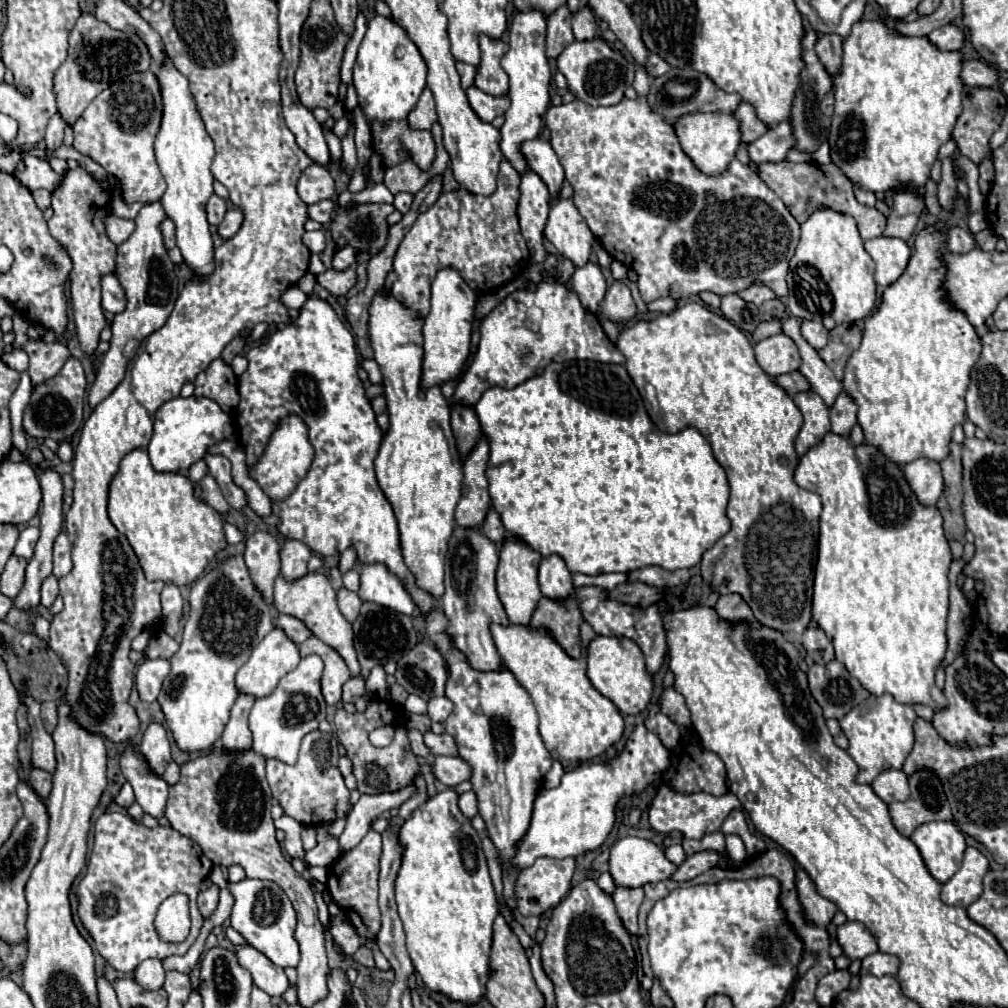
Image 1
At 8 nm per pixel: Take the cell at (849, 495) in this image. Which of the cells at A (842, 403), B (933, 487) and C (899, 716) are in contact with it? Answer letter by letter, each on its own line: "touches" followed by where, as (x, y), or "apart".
A: touches (838, 433)
B: touches (914, 491)
C: touches (893, 698)

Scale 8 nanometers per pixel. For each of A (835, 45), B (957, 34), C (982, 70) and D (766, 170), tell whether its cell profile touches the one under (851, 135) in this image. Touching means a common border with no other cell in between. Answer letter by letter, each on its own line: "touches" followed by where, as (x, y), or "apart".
A: touches (841, 57)
B: touches (939, 47)
C: touches (961, 72)
D: touches (842, 172)

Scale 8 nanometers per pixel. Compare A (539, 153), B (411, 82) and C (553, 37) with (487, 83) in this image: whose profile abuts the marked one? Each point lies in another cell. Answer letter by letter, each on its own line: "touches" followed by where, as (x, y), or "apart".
A: apart
B: apart
C: apart

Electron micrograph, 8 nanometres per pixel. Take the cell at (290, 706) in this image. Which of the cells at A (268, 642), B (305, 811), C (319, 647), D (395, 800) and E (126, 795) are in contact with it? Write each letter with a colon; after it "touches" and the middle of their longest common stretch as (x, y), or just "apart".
A: touches (280, 679)
B: touches (297, 754)
C: touches (321, 675)
D: apart
E: apart

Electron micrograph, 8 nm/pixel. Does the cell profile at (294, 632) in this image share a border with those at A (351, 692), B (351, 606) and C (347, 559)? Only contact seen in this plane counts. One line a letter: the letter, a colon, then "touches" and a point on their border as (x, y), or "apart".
A: apart
B: apart
C: apart

